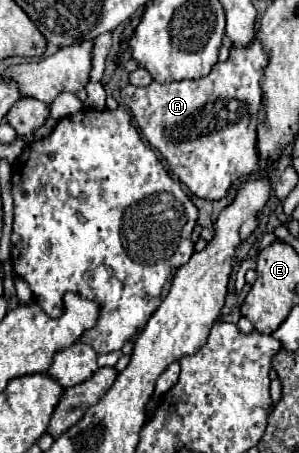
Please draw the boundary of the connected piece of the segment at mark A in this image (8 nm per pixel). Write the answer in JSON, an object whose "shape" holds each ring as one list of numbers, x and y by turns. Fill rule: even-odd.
{"shape":[[255,40,253,46,247,46,245,50,231,48,231,56,227,62,217,62,209,76,201,80,181,80,171,84,159,84,151,82,145,88,137,88,133,84,127,84,121,90,121,98,125,106,131,110,133,118,137,120,137,126,141,128,143,136,149,140,153,148,157,148,163,158,167,160,171,172,197,196,203,200,219,200,227,194,229,186,237,182,237,178,251,176,255,172,261,172,267,168,269,162,265,162,257,154,257,112,261,108,261,74,265,70,265,52,261,50,261,44]]}

